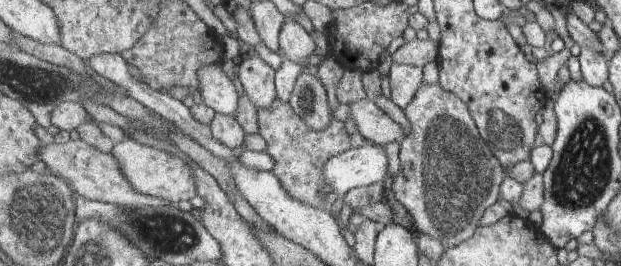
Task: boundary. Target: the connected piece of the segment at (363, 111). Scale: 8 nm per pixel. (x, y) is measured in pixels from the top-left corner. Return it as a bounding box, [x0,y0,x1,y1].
[349,99,407,145]

